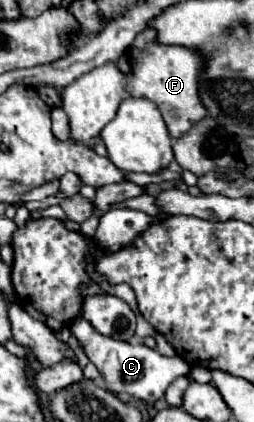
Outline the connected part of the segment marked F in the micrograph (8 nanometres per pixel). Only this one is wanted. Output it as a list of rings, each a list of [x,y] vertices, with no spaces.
[[[145,30],[127,50],[127,54],[133,58],[133,72],[127,80],[127,94],[133,98],[151,100],[159,108],[171,138],[181,138],[193,128],[193,124],[207,116],[205,108],[197,102],[197,78],[203,68],[203,58],[183,46],[155,44],[153,38],[153,30]]]

